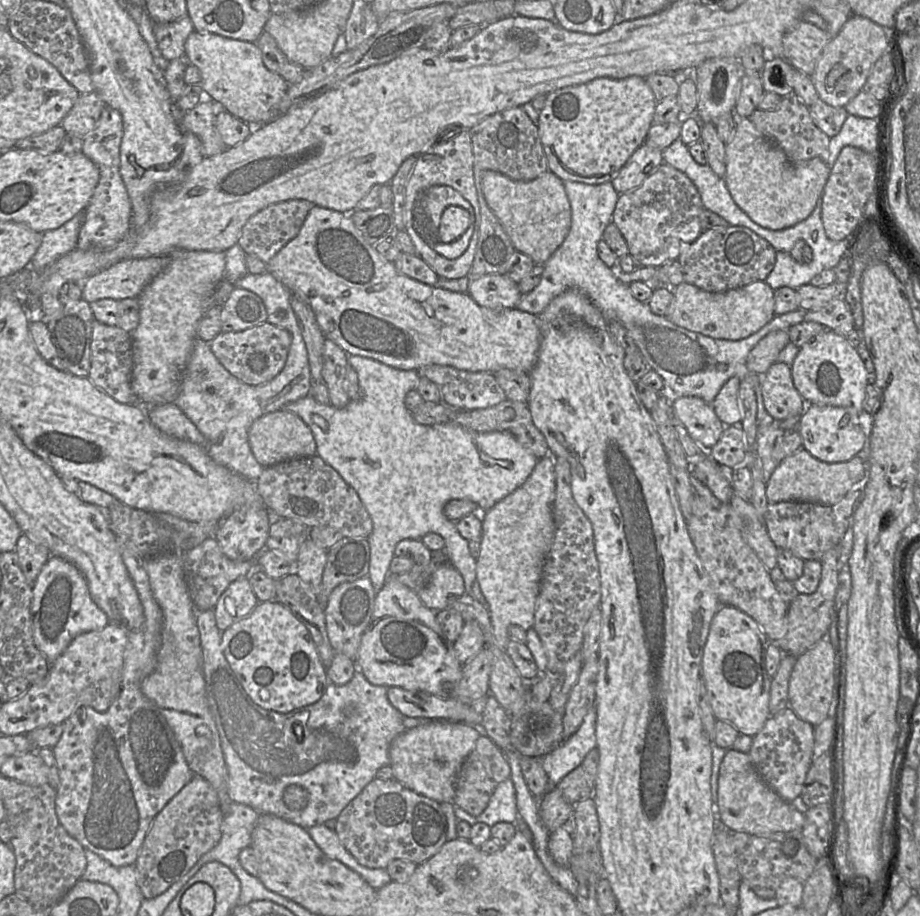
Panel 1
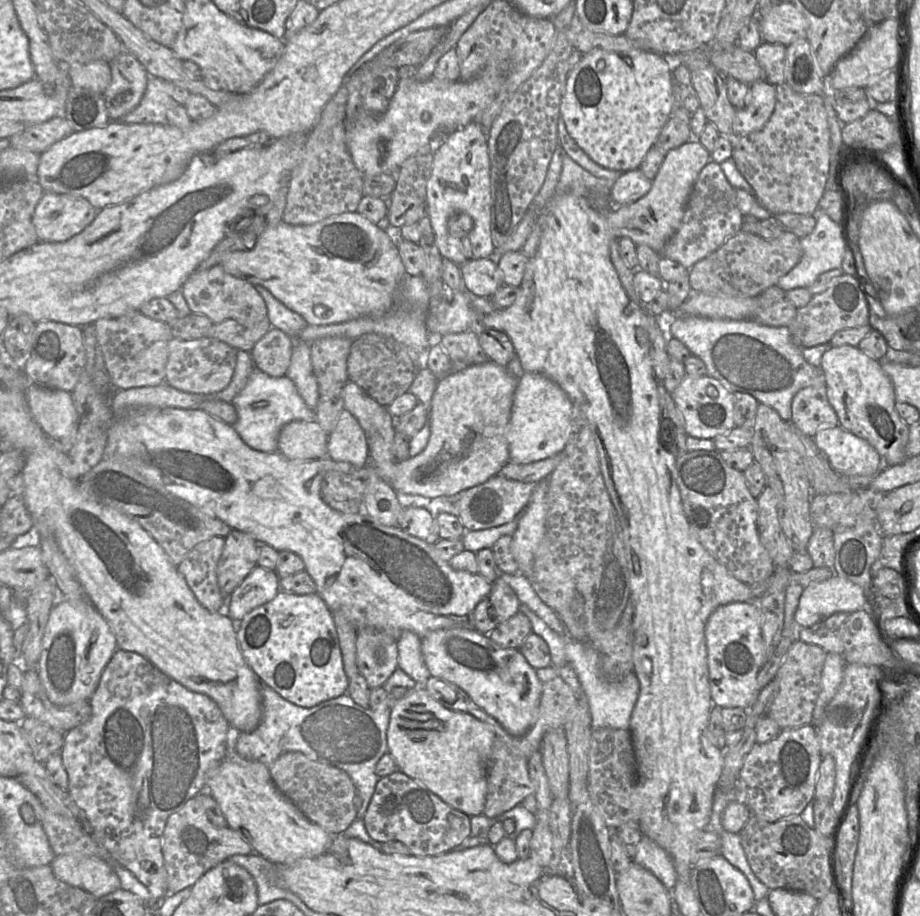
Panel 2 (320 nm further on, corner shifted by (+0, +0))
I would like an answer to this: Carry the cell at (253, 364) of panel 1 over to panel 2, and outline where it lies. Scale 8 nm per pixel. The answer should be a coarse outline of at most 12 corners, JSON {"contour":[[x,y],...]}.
{"contour":[[271,327],[250,351],[255,368],[286,375],[294,342]]}

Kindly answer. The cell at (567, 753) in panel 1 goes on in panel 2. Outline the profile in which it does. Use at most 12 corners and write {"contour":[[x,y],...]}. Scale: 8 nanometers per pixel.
{"contour":[[525,604],[552,666],[575,670],[592,728],[629,730],[639,695],[632,672],[608,682],[589,641],[557,633]]}

